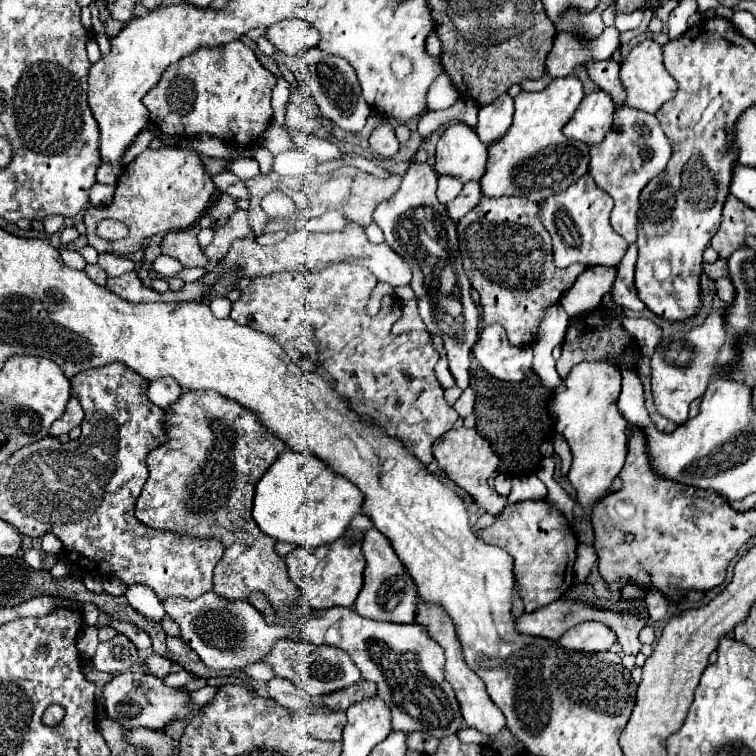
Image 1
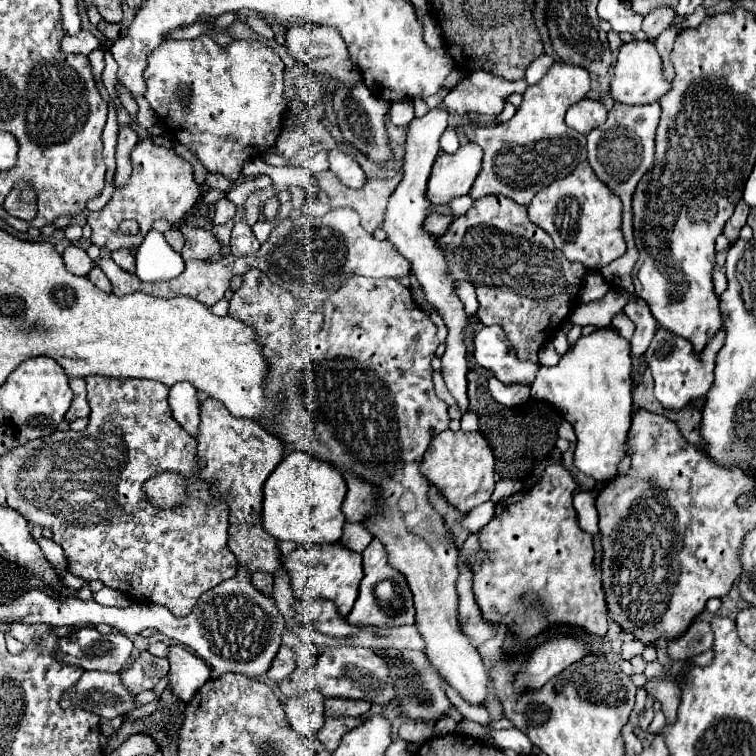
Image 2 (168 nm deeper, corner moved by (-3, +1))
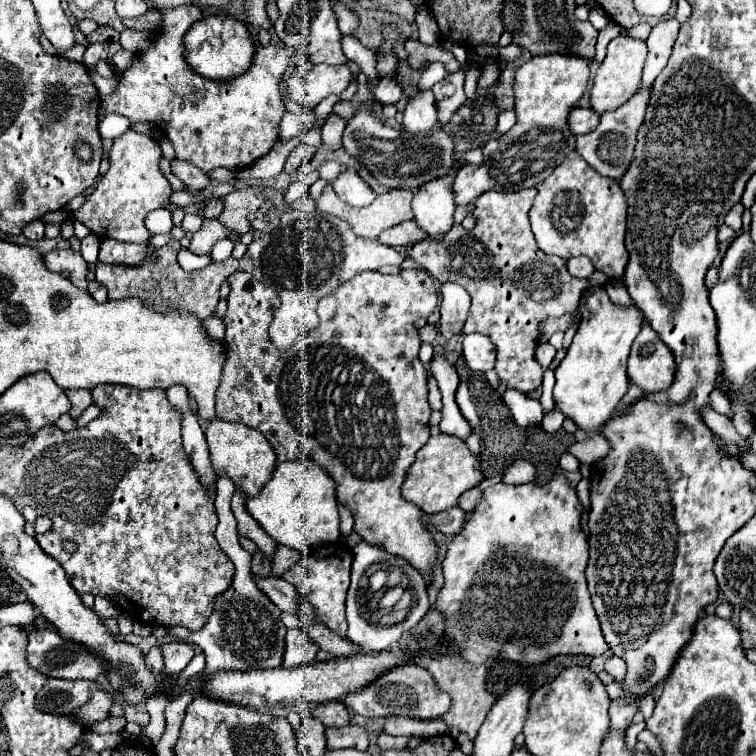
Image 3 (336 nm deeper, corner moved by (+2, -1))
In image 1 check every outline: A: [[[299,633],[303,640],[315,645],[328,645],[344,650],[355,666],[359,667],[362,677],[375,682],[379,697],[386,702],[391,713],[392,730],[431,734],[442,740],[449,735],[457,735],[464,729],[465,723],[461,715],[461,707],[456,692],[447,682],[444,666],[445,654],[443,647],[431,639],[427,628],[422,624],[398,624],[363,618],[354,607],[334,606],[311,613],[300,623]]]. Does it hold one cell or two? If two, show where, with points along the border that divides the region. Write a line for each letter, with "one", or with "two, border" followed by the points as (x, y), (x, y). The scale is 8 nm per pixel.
A: one

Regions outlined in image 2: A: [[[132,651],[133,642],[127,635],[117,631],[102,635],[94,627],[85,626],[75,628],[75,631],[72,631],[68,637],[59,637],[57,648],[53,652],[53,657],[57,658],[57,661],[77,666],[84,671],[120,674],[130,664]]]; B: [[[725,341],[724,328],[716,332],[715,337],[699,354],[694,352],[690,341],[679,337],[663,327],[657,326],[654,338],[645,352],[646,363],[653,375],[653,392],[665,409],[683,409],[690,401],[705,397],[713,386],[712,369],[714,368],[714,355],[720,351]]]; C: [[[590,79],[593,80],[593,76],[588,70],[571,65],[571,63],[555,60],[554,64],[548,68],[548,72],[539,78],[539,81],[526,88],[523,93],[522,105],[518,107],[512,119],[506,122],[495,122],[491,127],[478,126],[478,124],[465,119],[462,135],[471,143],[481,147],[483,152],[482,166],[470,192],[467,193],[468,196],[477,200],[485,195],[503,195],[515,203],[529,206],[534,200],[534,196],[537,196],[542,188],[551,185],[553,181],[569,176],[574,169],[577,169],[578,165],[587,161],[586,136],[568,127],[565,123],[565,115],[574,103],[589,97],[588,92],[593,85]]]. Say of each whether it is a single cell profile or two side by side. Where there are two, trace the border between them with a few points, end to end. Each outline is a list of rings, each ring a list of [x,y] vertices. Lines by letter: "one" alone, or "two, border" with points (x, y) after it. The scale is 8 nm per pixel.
A: one
B: one
C: one

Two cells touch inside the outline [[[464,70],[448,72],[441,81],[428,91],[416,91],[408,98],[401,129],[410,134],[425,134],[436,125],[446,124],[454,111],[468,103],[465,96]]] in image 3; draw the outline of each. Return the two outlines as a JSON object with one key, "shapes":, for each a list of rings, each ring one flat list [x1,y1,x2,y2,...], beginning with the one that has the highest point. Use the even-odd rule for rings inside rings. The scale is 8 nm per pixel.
{"shapes":[[[464,70,448,72,441,81,435,83,431,88,433,100,436,101,436,107,438,112,438,125,446,124,451,120,451,115,454,111,458,111,459,108,468,103,468,98,465,96]],[[431,90,416,91,408,98,402,118,401,129,410,134,425,134,438,125,436,101]]]}

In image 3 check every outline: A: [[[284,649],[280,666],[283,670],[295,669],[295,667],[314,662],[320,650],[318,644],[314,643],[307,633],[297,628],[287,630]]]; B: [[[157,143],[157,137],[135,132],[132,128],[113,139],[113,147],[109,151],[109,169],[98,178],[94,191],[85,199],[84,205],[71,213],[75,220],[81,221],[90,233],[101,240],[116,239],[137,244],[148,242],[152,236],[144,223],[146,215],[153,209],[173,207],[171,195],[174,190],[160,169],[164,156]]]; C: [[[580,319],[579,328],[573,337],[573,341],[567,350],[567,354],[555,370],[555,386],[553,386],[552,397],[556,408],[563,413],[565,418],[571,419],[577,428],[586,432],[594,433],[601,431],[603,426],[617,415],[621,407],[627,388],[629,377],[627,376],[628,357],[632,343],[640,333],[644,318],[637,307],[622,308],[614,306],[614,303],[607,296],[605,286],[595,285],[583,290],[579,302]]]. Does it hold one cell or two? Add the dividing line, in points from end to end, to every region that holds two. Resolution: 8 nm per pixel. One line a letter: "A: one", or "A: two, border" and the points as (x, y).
A: one
B: one
C: one

